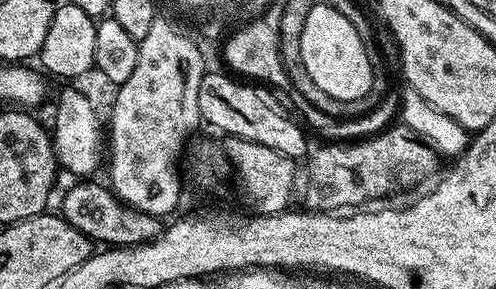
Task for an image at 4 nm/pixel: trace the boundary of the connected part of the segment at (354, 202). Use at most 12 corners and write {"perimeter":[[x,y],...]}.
{"perimeter":[[406,127],[311,153],[305,209],[333,214],[437,175]]}

